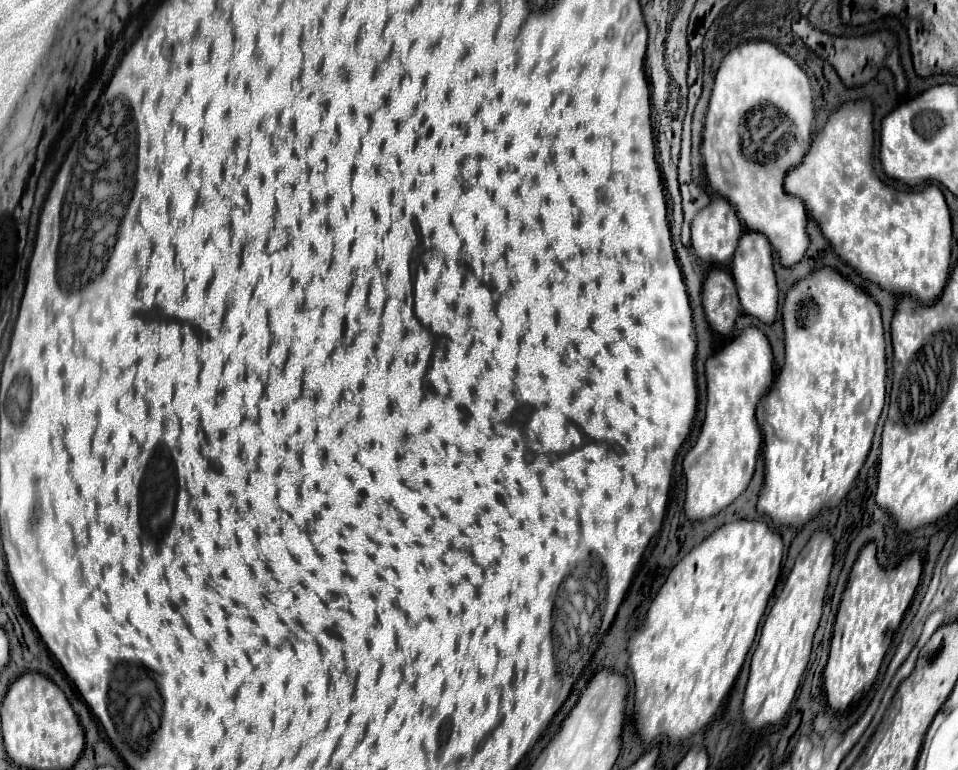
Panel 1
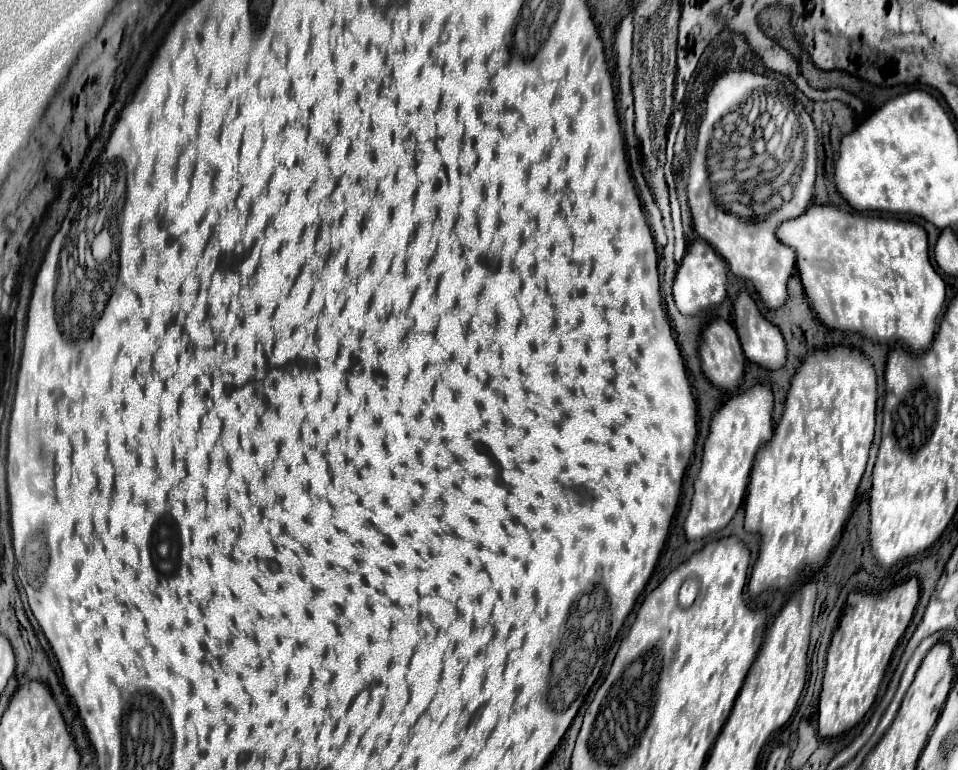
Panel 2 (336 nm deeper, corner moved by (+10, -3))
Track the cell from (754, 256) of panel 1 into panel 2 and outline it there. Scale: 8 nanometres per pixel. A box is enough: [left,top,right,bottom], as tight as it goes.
[734,291,786,369]

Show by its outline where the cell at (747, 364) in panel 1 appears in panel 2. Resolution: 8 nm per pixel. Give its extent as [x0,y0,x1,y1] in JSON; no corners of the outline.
[684,385,774,541]

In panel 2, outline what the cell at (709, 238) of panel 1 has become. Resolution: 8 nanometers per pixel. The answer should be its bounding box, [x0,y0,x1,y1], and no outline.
[674,241,728,315]

